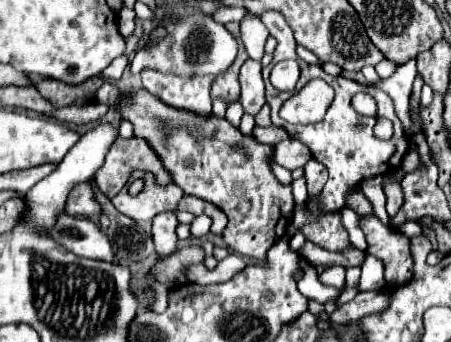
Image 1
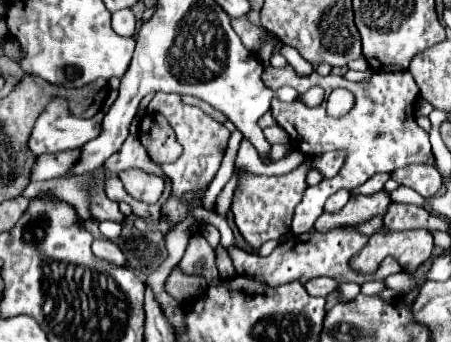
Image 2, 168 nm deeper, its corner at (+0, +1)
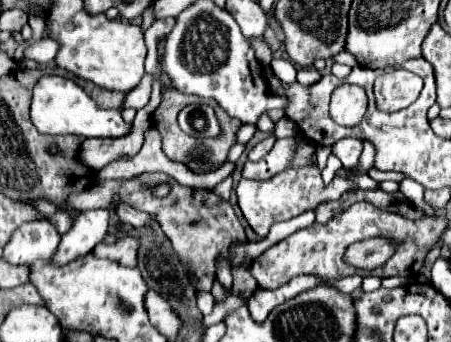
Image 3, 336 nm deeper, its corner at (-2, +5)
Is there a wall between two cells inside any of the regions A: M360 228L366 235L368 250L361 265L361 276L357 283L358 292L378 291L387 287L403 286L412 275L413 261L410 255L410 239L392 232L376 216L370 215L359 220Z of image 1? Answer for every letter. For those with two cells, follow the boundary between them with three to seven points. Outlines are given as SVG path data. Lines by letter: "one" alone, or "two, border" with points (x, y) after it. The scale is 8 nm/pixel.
A: two, border (365, 253), (374, 255), (382, 263), (383, 278), (387, 286)

